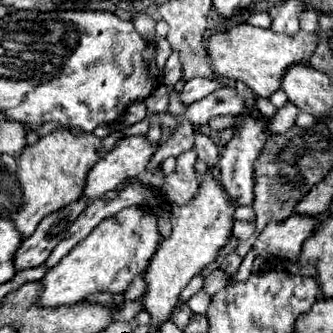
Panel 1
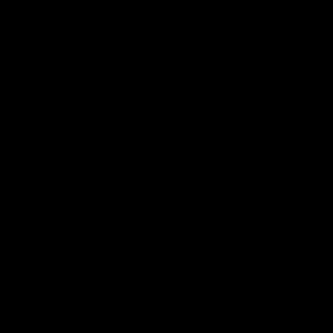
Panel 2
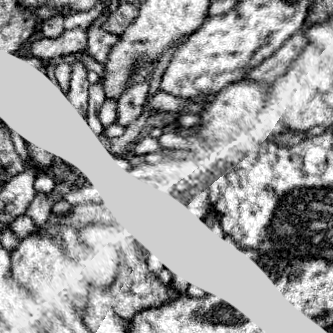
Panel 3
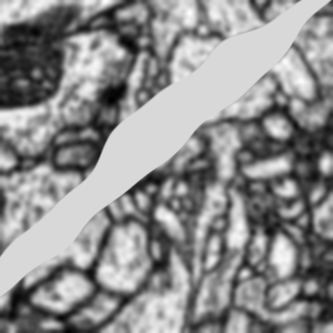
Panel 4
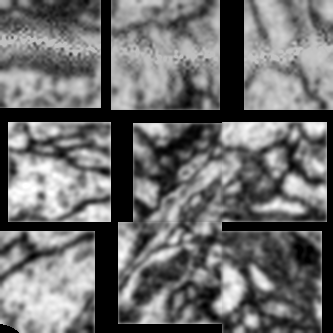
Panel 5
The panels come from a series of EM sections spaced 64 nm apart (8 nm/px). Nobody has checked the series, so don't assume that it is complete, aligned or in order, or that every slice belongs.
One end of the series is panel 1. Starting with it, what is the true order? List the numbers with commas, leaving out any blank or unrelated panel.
1, 3, 4, 5

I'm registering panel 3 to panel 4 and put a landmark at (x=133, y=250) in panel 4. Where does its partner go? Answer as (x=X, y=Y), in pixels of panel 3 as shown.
(x=228, y=104)

